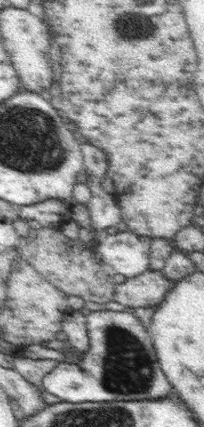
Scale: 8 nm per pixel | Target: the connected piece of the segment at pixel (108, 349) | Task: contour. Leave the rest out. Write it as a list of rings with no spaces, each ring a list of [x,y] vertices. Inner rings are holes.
[[[106,308],[86,316],[89,348],[79,365],[58,363],[42,381],[41,391],[59,397],[62,403],[137,402],[174,396],[174,388],[164,376],[156,357],[148,328],[134,313]]]

